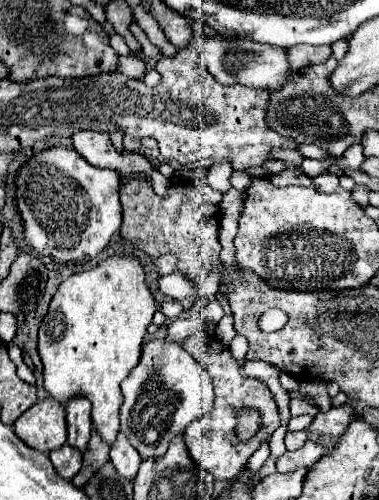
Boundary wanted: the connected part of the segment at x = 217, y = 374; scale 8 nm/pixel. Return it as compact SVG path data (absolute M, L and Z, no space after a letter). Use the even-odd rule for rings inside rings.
M193 334L183 340L183 348L209 372L215 384L215 408L211 414L201 416L201 420L195 420L187 432L185 432L185 444L189 448L189 454L193 460L205 470L215 476L215 480L227 480L233 482L237 476L247 468L247 460L251 454L263 444L269 442L271 434L281 426L279 418L279 408L277 402L269 390L269 386L253 376L245 376L241 372L241 362L237 362L231 352L213 336L203 336L203 334ZM243 406L255 406L261 410L263 418L263 428L257 432L257 436L249 442L239 442L235 438L235 414Z

